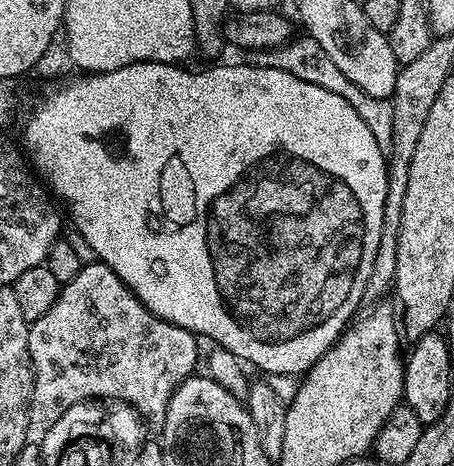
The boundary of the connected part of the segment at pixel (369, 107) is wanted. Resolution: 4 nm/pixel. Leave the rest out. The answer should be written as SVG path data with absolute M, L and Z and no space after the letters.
M302 35L292 39L282 46L275 49L251 50L246 53L245 62L248 66L253 67L273 67L279 68L280 71L290 72L299 80L304 80L309 84L316 84L321 88L326 88L329 92L341 96L351 104L355 112L362 117L364 124L371 131L371 136L375 139L375 144L379 145L379 150L386 154L392 148L393 136L393 108L390 99L368 96L361 88L356 87L354 83L334 63L331 56L320 47L319 42L315 41L309 35Z

